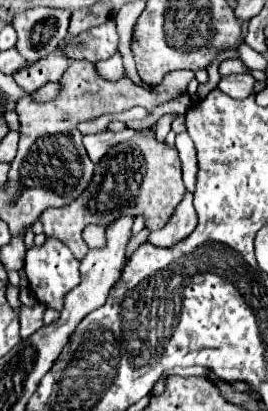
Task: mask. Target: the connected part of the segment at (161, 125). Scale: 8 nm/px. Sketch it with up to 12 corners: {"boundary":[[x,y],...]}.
{"boundary":[[166,114],[158,120],[157,139],[165,141],[176,114]]}

